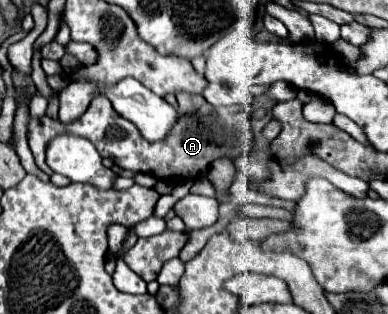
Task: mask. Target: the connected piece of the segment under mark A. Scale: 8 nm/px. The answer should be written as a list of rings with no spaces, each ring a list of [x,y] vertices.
[[[98,95],[90,101],[86,113],[72,121],[70,125],[62,125],[58,119],[52,121],[48,117],[42,117],[40,121],[34,119],[28,125],[28,143],[32,147],[36,165],[46,173],[52,175],[52,169],[44,163],[44,153],[48,143],[58,137],[64,135],[64,131],[68,131],[66,135],[76,135],[76,137],[84,137],[90,143],[94,143],[94,147],[98,149],[98,153],[102,157],[110,157],[118,167],[122,169],[132,169],[132,171],[142,171],[142,173],[150,173],[158,179],[166,179],[168,183],[176,183],[180,179],[194,179],[198,173],[206,171],[208,165],[218,159],[218,157],[232,157],[238,159],[242,153],[252,149],[252,131],[250,131],[250,117],[248,113],[240,111],[238,115],[238,123],[234,121],[220,121],[216,117],[216,113],[192,113],[188,117],[180,117],[176,129],[172,131],[172,135],[166,141],[160,143],[148,143],[144,139],[140,139],[140,133],[136,131],[136,127],[116,115],[114,107],[110,105],[110,101],[104,95]]]

